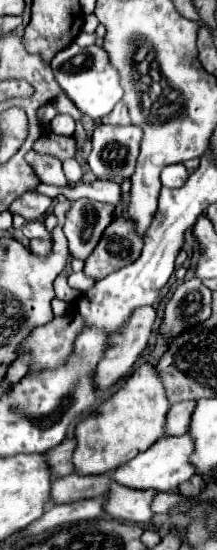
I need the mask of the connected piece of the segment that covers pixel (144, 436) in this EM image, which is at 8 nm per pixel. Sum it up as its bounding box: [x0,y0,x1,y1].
[72,364,170,474]

